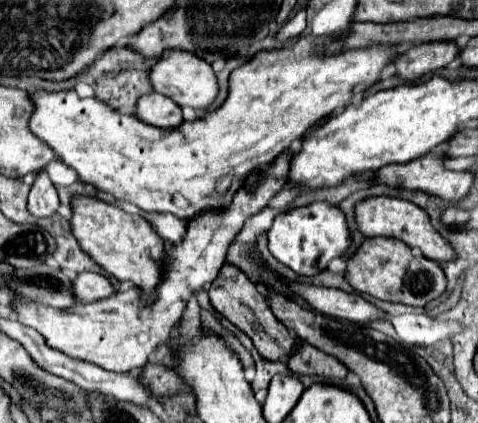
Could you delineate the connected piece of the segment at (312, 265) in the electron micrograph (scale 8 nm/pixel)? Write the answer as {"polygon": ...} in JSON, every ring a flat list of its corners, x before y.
{"polygon":[[314,201,310,205,290,209,288,213,282,213,274,219,274,225,268,231,268,247,270,253,290,267,298,275,318,275,328,267,328,263,336,257,344,257,352,245,352,235,348,229,346,215,340,207]]}

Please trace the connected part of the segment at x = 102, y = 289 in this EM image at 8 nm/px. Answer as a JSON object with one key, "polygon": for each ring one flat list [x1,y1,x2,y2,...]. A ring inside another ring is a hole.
{"polygon":[[80,273,74,279,74,293,80,303,94,303,96,299,104,299,114,295,116,289,108,277,98,273]]}

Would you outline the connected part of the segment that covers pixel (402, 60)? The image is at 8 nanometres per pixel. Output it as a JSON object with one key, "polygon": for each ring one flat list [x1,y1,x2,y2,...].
{"polygon":[[428,41,410,45,398,59,392,61,396,65,398,77,404,81,414,81,428,71,436,71,450,61,454,61,460,53,460,45,456,41]]}

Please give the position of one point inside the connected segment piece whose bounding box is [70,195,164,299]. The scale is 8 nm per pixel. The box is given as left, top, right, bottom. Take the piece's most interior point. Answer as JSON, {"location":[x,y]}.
{"location":[124,245]}

